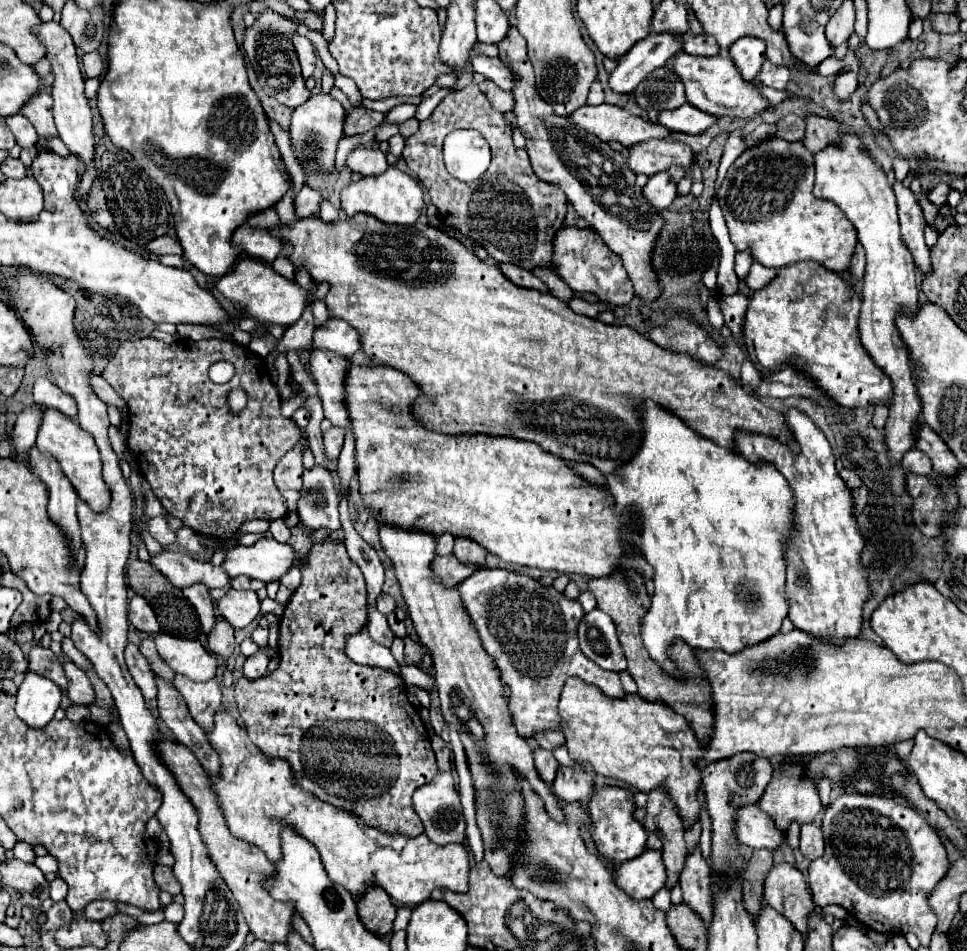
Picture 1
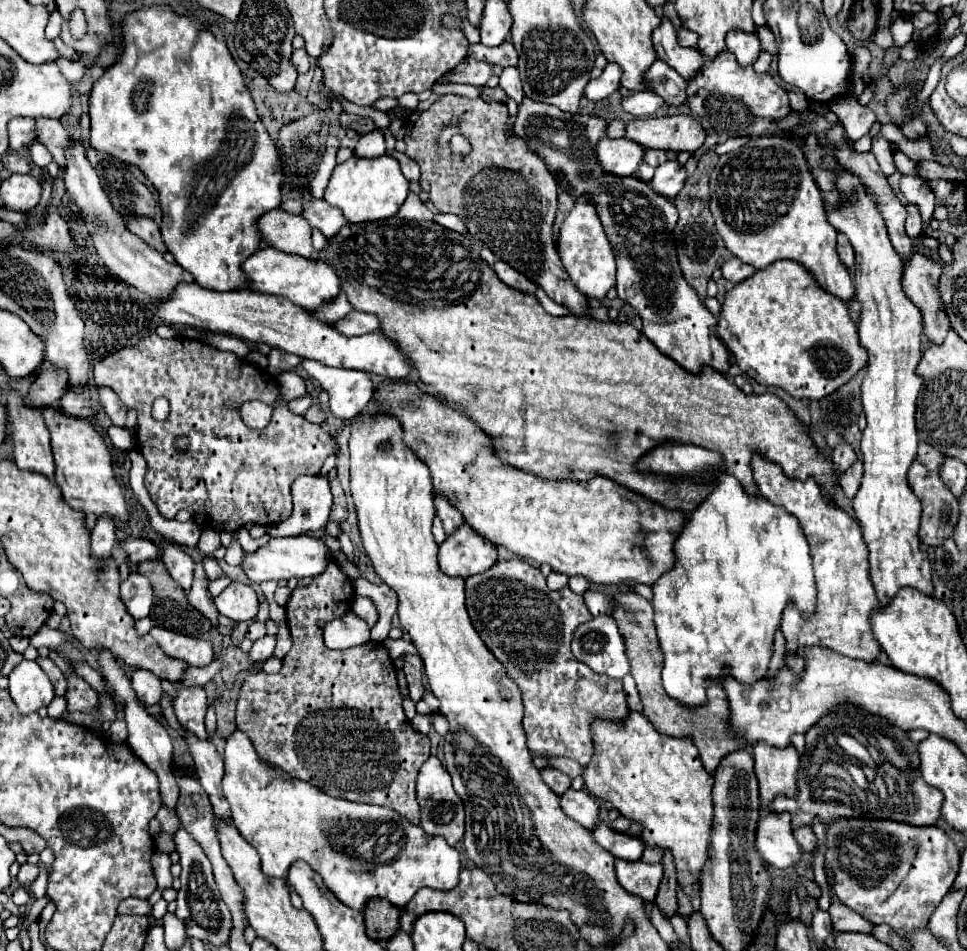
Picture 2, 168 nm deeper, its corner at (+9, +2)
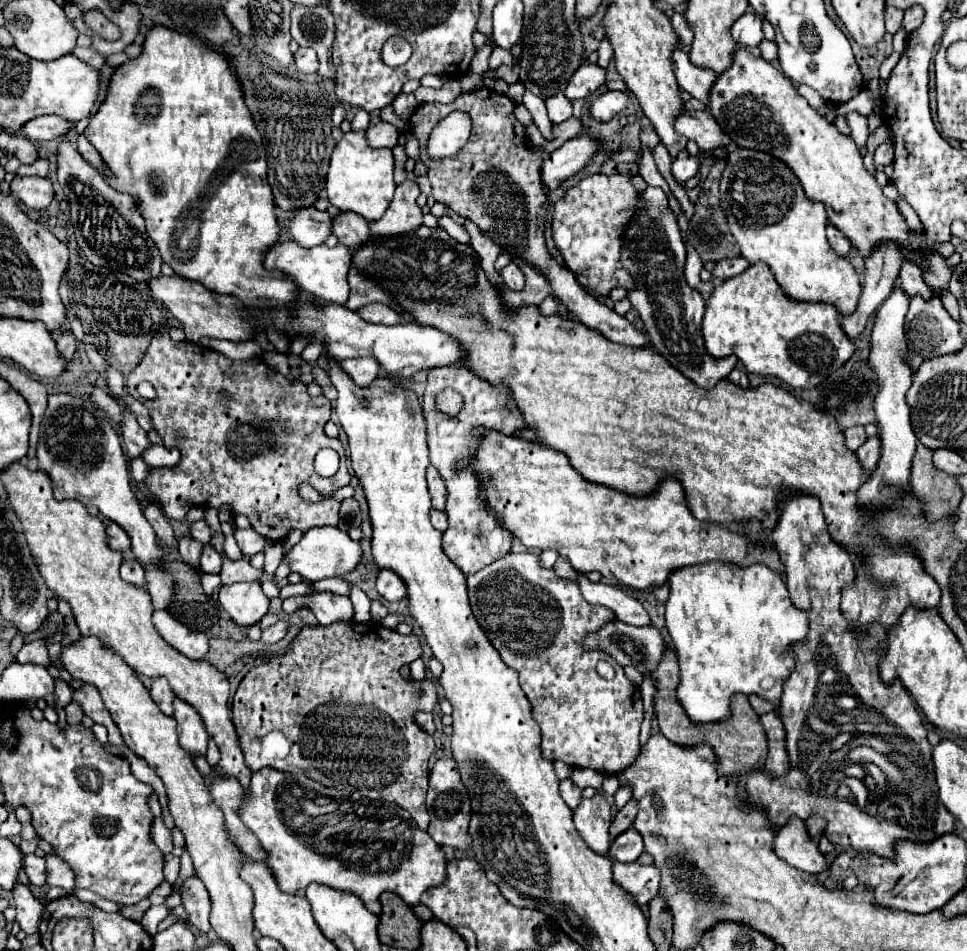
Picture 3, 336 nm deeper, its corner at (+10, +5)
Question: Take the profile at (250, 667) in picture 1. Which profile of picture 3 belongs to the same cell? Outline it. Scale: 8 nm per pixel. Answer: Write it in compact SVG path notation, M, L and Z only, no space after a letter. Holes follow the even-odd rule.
M280 619L276 625L264 629L264 631L262 631L262 643L264 643L264 645L272 645L272 643L280 641L280 639L286 635L286 627L288 627L288 623L286 623L284 619Z

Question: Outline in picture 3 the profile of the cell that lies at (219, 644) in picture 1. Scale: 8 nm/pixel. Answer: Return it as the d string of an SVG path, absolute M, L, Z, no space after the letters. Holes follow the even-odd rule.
M184 537L178 541L178 553L184 563L188 563L194 571L200 571L200 555L202 555L202 545L190 537Z

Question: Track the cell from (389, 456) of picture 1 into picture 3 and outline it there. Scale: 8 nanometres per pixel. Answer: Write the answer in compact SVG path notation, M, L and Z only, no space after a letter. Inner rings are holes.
M486 431L480 437L470 467L488 507L524 547L554 549L578 573L598 571L604 579L614 579L630 589L664 585L674 569L708 561L764 563L784 577L784 565L776 551L756 549L744 535L728 527L696 521L686 505L684 487L676 479L660 483L650 497L624 495L586 481L570 467L564 453L496 431Z

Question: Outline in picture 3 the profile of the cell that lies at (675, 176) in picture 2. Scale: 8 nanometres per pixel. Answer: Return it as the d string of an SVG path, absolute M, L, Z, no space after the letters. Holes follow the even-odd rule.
M680 151L678 157L672 161L672 177L676 179L676 183L686 183L690 177L694 177L700 169L700 163L696 161L696 157L690 157L688 151Z

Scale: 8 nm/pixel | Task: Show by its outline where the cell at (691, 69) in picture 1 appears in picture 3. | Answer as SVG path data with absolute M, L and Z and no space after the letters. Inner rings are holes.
M738 47L732 53L732 65L712 85L708 111L736 145L766 151L784 161L800 179L806 197L826 205L830 223L852 241L862 257L868 257L880 241L900 241L906 257L924 267L924 259L908 243L910 227L894 201L884 197L882 187L862 165L856 143L820 117L796 93L792 81L782 71L774 69L762 57L754 57L746 47Z

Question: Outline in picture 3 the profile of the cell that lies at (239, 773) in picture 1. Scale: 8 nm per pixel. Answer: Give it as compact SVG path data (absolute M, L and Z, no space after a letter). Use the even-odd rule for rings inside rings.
M266 767L252 773L252 781L250 787L244 789L238 815L244 825L258 837L260 847L266 853L264 861L284 893L306 889L308 883L316 881L336 891L352 891L354 895L360 895L368 911L378 915L380 893L392 891L408 905L416 905L422 891L436 887L446 879L446 855L442 847L426 831L420 831L410 813L396 803L372 801L360 793L348 795L338 789L328 789L304 775L280 773Z

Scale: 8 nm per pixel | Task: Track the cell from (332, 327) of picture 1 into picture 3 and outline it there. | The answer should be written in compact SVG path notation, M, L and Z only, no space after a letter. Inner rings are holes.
M372 303L356 311L360 317L364 317L368 323L382 323L382 325L396 325L402 321L402 317L384 303Z

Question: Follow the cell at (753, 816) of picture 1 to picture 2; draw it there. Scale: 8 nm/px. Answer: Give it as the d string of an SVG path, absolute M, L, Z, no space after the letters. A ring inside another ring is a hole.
M761 812L761 822L757 824L757 852L773 868L789 868L801 862L803 850L793 838L789 812Z

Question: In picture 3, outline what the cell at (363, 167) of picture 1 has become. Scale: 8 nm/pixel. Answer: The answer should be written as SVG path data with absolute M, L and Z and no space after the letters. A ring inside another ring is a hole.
M376 123L376 125L370 125L366 129L366 139L368 139L368 145L372 149L380 149L380 147L388 147L392 149L398 141L398 131L394 125L390 123Z

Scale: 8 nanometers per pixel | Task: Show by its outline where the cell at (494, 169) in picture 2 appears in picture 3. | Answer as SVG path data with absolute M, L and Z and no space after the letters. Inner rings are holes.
M476 89L472 93L462 93L452 103L424 103L408 119L412 133L420 143L420 161L428 169L428 179L432 183L434 201L446 203L460 217L474 221L494 243L500 245L514 261L522 261L536 269L544 279L548 279L554 289L556 299L586 327L600 331L610 341L640 347L648 341L642 333L634 329L630 321L620 317L616 311L608 309L604 303L596 301L586 293L576 277L566 265L560 265L544 243L544 223L550 207L548 189L540 181L540 163L544 161L542 153L534 151L526 137L526 127L514 117L514 103L492 89ZM450 111L466 111L472 117L472 133L464 149L450 159L430 159L426 155L426 141L430 129L446 117Z

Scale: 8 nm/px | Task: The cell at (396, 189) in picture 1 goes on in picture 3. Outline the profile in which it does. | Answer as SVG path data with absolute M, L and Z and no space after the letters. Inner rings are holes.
M348 131L336 145L326 175L328 201L340 211L354 211L366 221L376 221L392 203L396 191L394 183L394 157L392 149L370 149L364 131Z

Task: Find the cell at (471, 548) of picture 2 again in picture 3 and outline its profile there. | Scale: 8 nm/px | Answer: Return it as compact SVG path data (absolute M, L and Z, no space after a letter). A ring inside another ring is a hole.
M434 367L428 371L428 387L424 393L424 417L428 423L428 447L430 447L430 461L440 471L446 487L448 487L448 501L446 501L446 515L448 515L448 529L442 535L442 549L448 559L462 569L464 575L476 573L482 567L494 563L496 559L510 553L512 547L512 533L506 531L498 517L486 507L480 497L476 477L470 469L470 457L478 439L486 429L500 431L504 435L514 435L518 429L524 429L522 415L514 407L510 393L506 387L490 385L484 379L472 375L468 367ZM454 389L462 395L464 405L458 415L444 415L436 411L436 395L438 391Z

